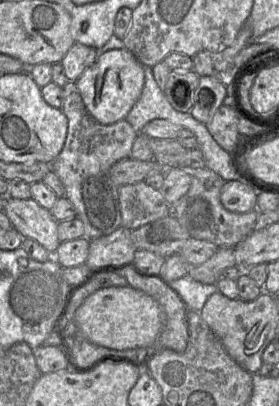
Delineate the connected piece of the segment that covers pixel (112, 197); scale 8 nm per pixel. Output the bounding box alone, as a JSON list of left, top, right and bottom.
[51,81,138,240]

